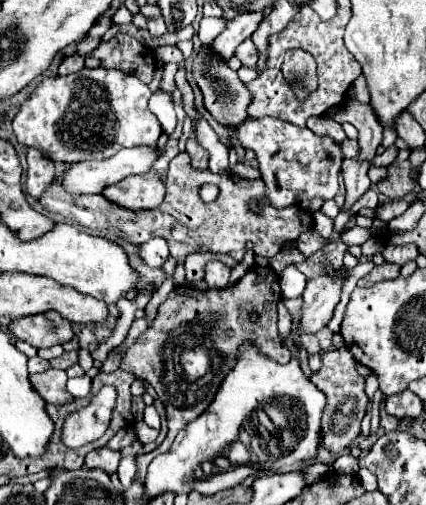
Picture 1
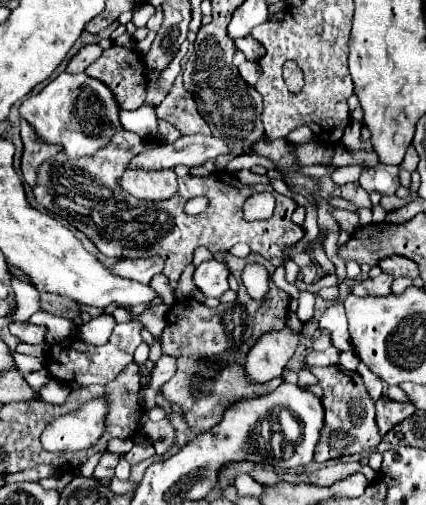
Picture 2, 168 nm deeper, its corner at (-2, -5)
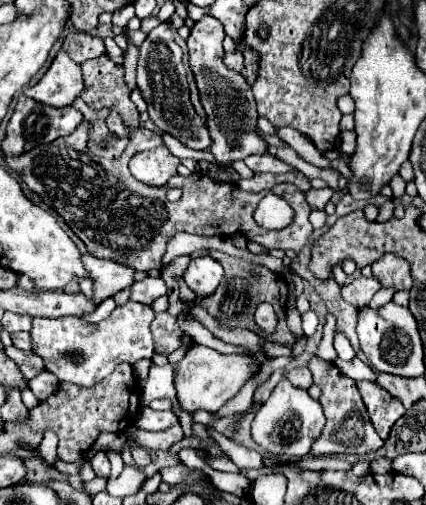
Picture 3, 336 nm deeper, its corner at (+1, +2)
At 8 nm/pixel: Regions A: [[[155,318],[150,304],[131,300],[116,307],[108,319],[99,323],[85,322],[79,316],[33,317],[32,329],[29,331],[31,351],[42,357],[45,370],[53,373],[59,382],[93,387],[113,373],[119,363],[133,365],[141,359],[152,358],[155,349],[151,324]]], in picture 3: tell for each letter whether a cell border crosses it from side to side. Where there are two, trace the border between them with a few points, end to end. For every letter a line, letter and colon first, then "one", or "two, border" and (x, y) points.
A: one

